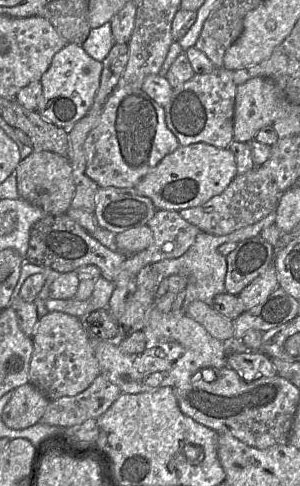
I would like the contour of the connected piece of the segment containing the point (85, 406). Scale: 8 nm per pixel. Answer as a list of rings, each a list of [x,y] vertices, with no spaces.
[[[100,373],[83,392],[75,396],[50,400],[40,422],[69,428],[88,419],[98,419],[122,394],[117,385]]]

